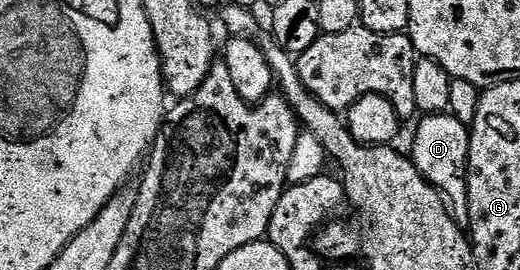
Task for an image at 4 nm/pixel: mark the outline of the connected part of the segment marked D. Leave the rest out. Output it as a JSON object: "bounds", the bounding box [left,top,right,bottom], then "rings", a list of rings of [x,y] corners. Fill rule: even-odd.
{"bounds":[410,112,469,226],"rings":[[[433,112],[419,117],[420,125],[412,136],[410,159],[421,172],[440,191],[440,197],[448,205],[448,213],[454,222],[464,226],[468,223],[468,133],[469,125],[458,122],[448,112]]]}

